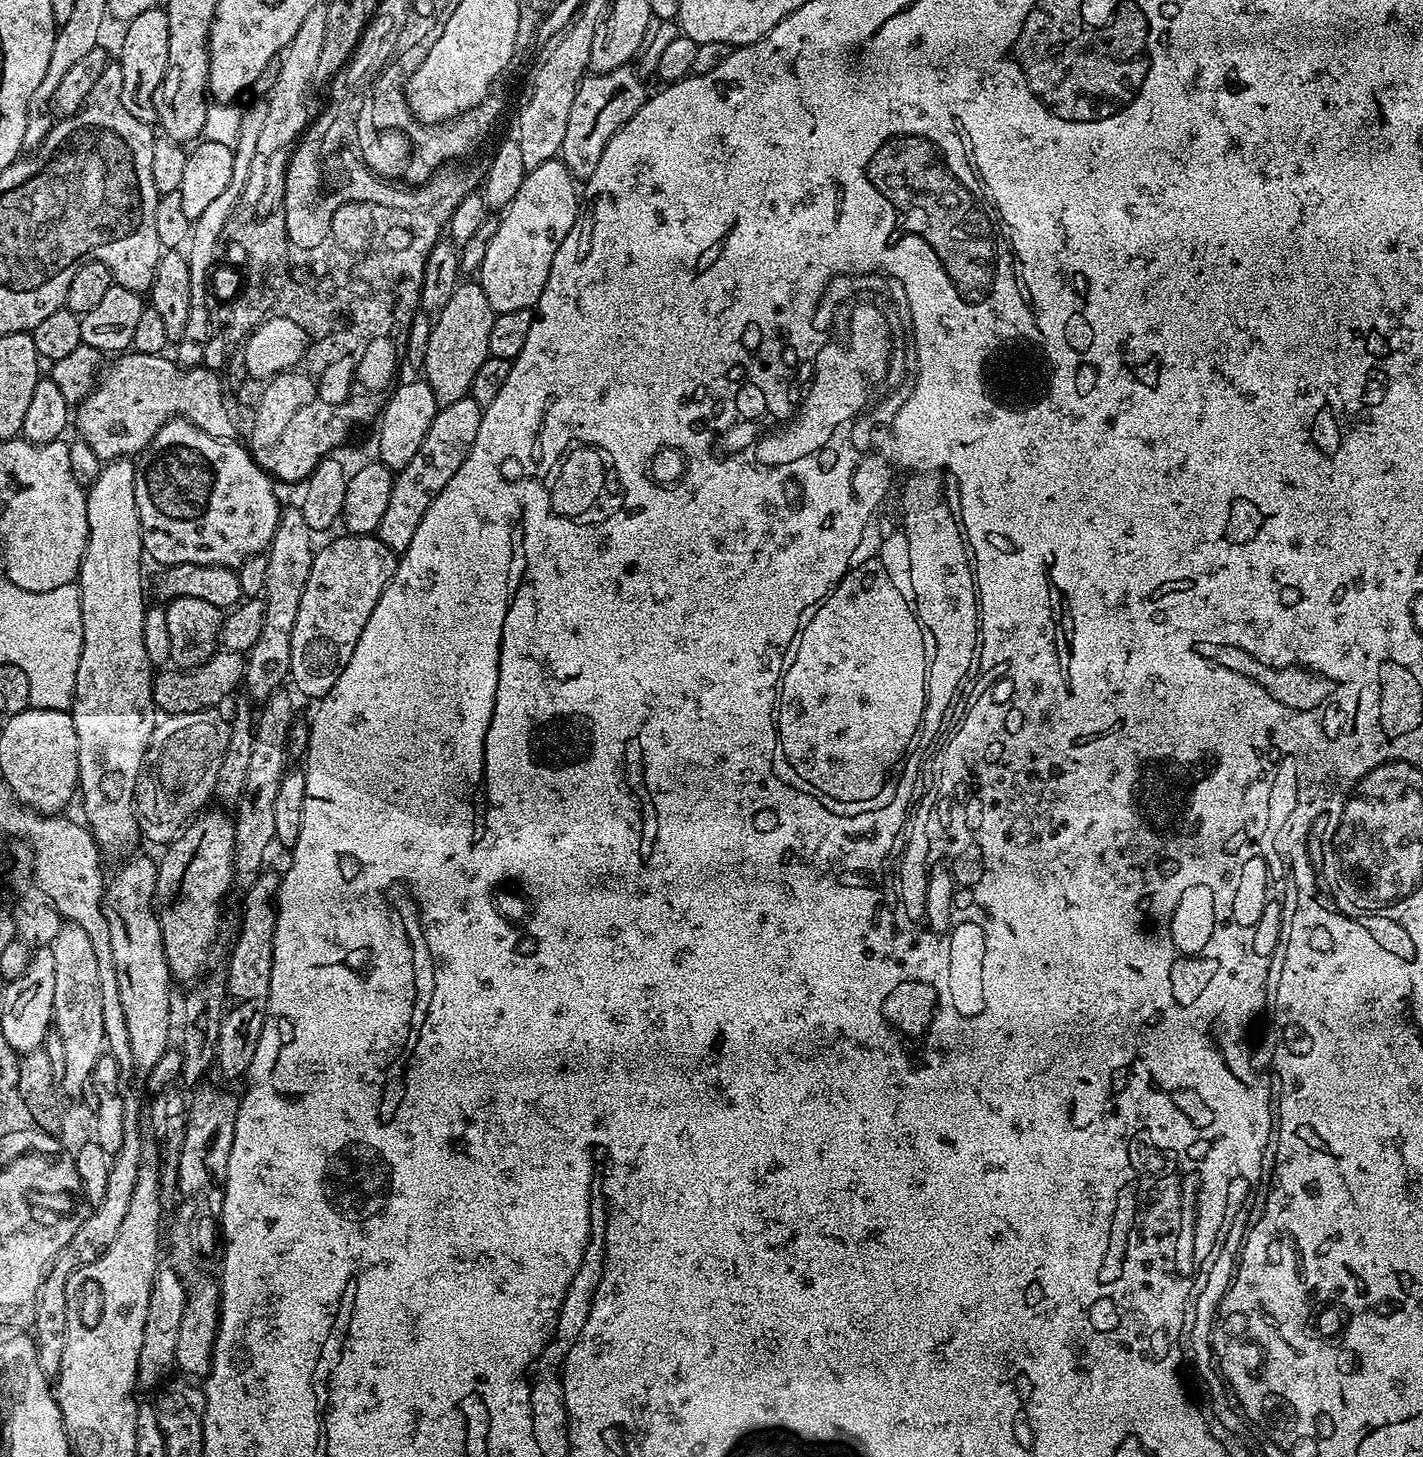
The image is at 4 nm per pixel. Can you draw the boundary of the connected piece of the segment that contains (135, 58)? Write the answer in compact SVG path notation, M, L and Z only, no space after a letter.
M146 6L138 18L127 21L124 37L120 40L118 63L122 66L122 106L138 118L138 122L152 126L157 123L156 91L166 74L166 58L170 54L170 22L163 7Z

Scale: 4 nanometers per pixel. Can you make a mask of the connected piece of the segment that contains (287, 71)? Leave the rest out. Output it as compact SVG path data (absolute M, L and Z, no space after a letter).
M321 2L306 14L302 26L298 26L298 34L284 48L275 65L276 77L274 86L266 94L266 119L262 131L258 133L258 150L254 150L256 164L270 162L274 154L283 148L291 149L304 135L309 123L308 117L308 87L313 87L318 58L322 58L322 42L326 39L327 3Z

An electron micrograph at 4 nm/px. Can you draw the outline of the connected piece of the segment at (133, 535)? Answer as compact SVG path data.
M131 459L107 461L101 467L98 478L87 489L86 518L88 519L88 541L86 542L86 554L82 558L82 566L78 577L80 589L80 601L82 602L82 658L78 658L78 678L76 679L76 693L72 699L71 713L74 718L74 726L78 730L78 798L84 802L84 816L86 827L96 839L101 853L124 852L132 848L136 840L141 839L140 828L136 825L136 783L140 767L144 761L146 750L150 746L150 738L154 734L158 723L158 709L152 700L152 681L154 668L148 663L148 658L143 641L143 616L146 609L144 602L144 576L140 573L140 560L144 556L144 543L140 537L140 519L138 518L138 506L134 498L134 482L136 481L136 464Z

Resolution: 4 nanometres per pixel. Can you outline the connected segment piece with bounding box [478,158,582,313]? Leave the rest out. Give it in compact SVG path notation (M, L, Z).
M559 158L544 160L536 168L525 171L522 186L503 209L478 269L478 282L486 298L490 298L493 312L535 309L546 278L550 278L550 266L554 266L558 246L577 227L576 215L582 212L582 200L580 204L576 187L577 181Z

